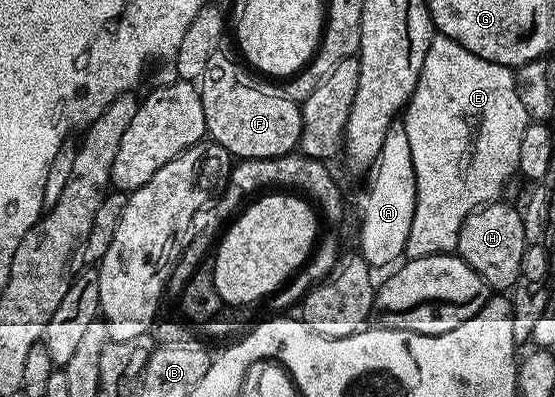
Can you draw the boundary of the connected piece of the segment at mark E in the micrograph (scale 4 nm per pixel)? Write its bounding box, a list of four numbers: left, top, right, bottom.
[402,37,530,259]

